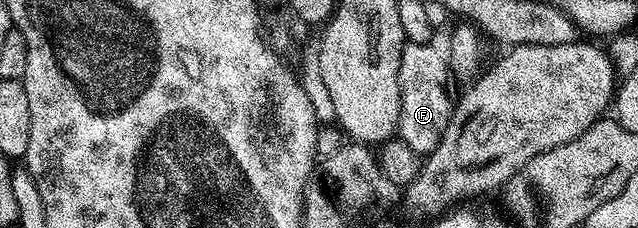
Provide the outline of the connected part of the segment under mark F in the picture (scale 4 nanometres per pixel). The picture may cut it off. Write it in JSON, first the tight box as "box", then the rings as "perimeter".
{"box":[397,43,455,157],"perimeter":[[[406,43],[400,57],[400,117],[397,134],[421,157],[440,145],[440,137],[444,137],[444,129],[448,129],[450,115],[454,111],[455,100],[450,99],[450,91],[446,86],[452,82],[452,74],[447,66],[447,56],[437,51],[437,46],[429,43]]]}

